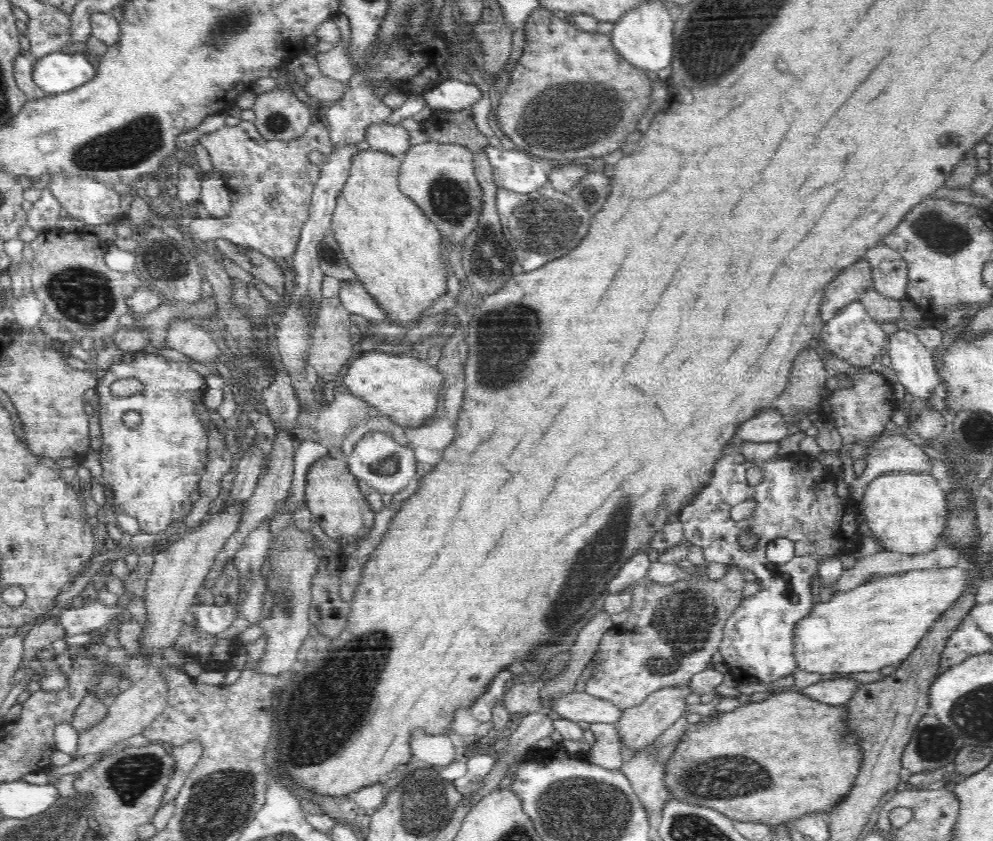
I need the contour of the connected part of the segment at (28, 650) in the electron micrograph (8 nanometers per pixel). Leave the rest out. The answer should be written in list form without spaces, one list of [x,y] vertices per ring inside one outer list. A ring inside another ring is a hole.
[[[52,613],[48,615],[43,624],[31,625],[25,630],[24,646],[22,662],[18,666],[16,672],[24,672],[24,668],[28,668],[30,661],[36,658],[37,654],[48,647],[54,640],[58,640],[65,636],[64,628],[60,623],[58,614]]]

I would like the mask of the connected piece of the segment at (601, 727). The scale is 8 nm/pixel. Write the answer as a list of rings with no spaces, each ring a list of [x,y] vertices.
[[[590,723],[590,730],[594,735],[595,742],[591,746],[589,752],[584,754],[586,760],[598,766],[602,766],[604,770],[620,769],[623,765],[622,757],[620,757],[620,752],[622,752],[622,742],[620,742],[620,737],[618,737],[618,729],[616,729],[615,723]]]

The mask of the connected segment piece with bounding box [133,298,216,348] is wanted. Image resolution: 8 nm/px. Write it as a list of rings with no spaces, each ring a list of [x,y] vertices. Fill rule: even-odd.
[[[215,298],[202,300],[202,302],[197,302],[197,300],[166,300],[162,302],[158,308],[152,310],[152,312],[143,314],[141,319],[136,319],[133,328],[142,330],[146,333],[152,347],[161,348],[163,346],[163,332],[168,322],[172,322],[172,318],[176,318],[176,316],[214,314],[214,312],[216,312]]]

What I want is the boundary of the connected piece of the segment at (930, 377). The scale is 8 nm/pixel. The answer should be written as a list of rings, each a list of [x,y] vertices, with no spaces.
[[[900,332],[890,336],[890,344],[886,348],[892,359],[891,369],[898,377],[898,383],[904,386],[918,405],[927,408],[934,388],[939,386],[936,366],[932,363],[934,350],[923,346],[910,332]]]

